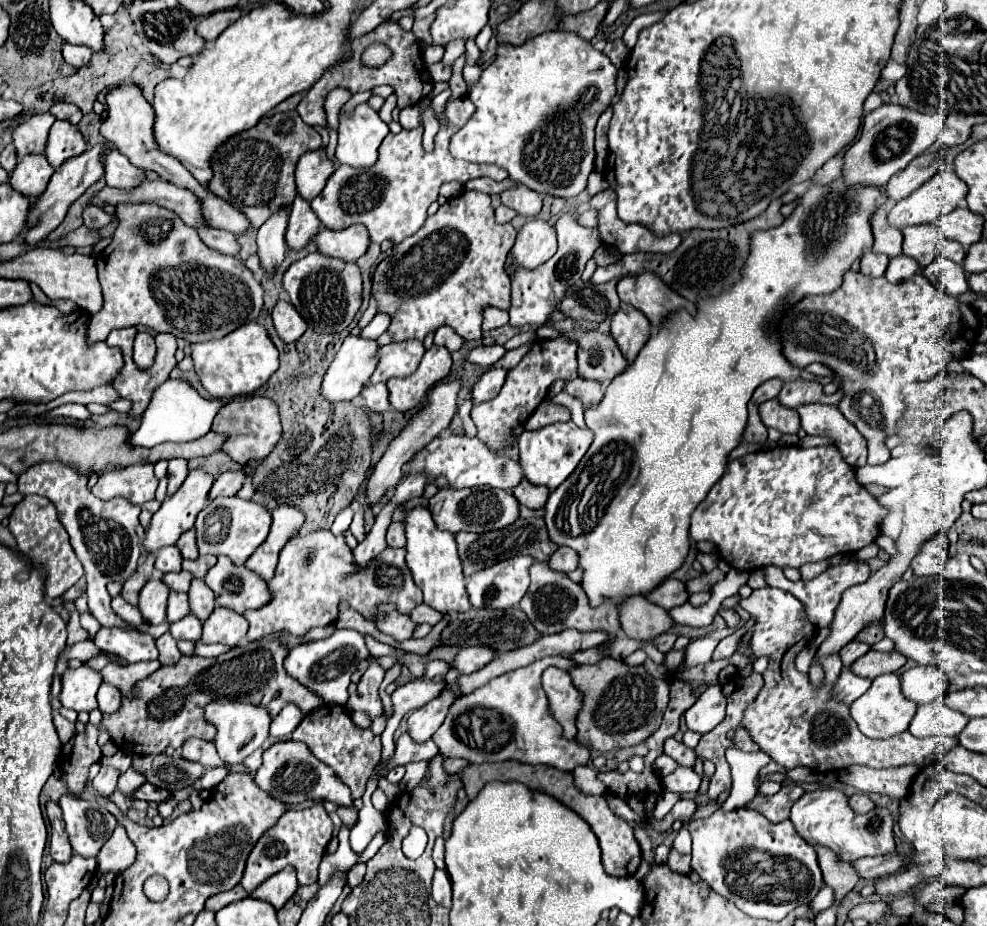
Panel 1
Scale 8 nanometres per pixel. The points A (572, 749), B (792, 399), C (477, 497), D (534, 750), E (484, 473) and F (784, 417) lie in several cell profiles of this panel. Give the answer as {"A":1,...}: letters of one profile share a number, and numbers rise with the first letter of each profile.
{"A":1,"B":2,"C":3,"D":1,"E":4,"F":5}

